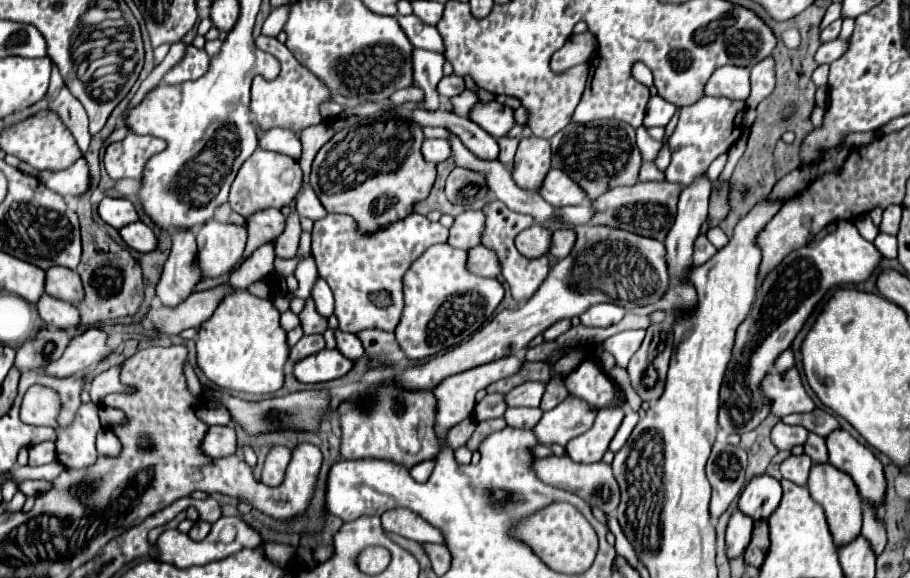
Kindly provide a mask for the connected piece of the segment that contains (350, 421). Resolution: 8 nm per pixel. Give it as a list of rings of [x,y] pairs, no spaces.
[[[393,373],[385,375],[373,385],[369,393],[369,403],[365,403],[365,393],[355,393],[351,399],[339,405],[341,413],[341,447],[343,459],[367,459],[379,457],[389,459],[405,467],[413,467],[419,461],[433,459],[439,451],[439,441],[433,431],[435,423],[435,397],[431,391],[407,391],[395,387]]]

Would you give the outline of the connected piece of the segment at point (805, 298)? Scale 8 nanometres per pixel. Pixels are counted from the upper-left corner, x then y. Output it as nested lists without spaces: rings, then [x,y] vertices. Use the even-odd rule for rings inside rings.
[[[841,221],[833,223],[831,229],[823,229],[805,247],[791,251],[773,271],[765,275],[749,315],[737,327],[733,355],[721,383],[719,427],[725,433],[743,435],[745,431],[755,429],[771,413],[771,401],[759,391],[759,385],[771,365],[793,343],[807,317],[829,289],[865,281],[877,267],[879,259],[881,253],[875,245],[865,241],[851,221]],[[761,331],[770,332],[761,340]]]

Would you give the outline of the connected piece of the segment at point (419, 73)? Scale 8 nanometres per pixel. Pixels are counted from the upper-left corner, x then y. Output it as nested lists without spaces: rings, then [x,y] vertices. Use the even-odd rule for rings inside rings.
[[[415,49],[413,51],[413,71],[415,71],[415,83],[423,89],[424,109],[437,111],[439,93],[437,93],[437,83],[443,77],[443,63],[445,57],[435,51],[423,51]]]

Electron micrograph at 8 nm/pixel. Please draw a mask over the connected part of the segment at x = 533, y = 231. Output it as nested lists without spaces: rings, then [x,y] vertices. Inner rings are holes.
[[[531,225],[515,237],[515,247],[525,257],[541,257],[549,251],[549,235],[551,231],[547,231],[545,227]]]

